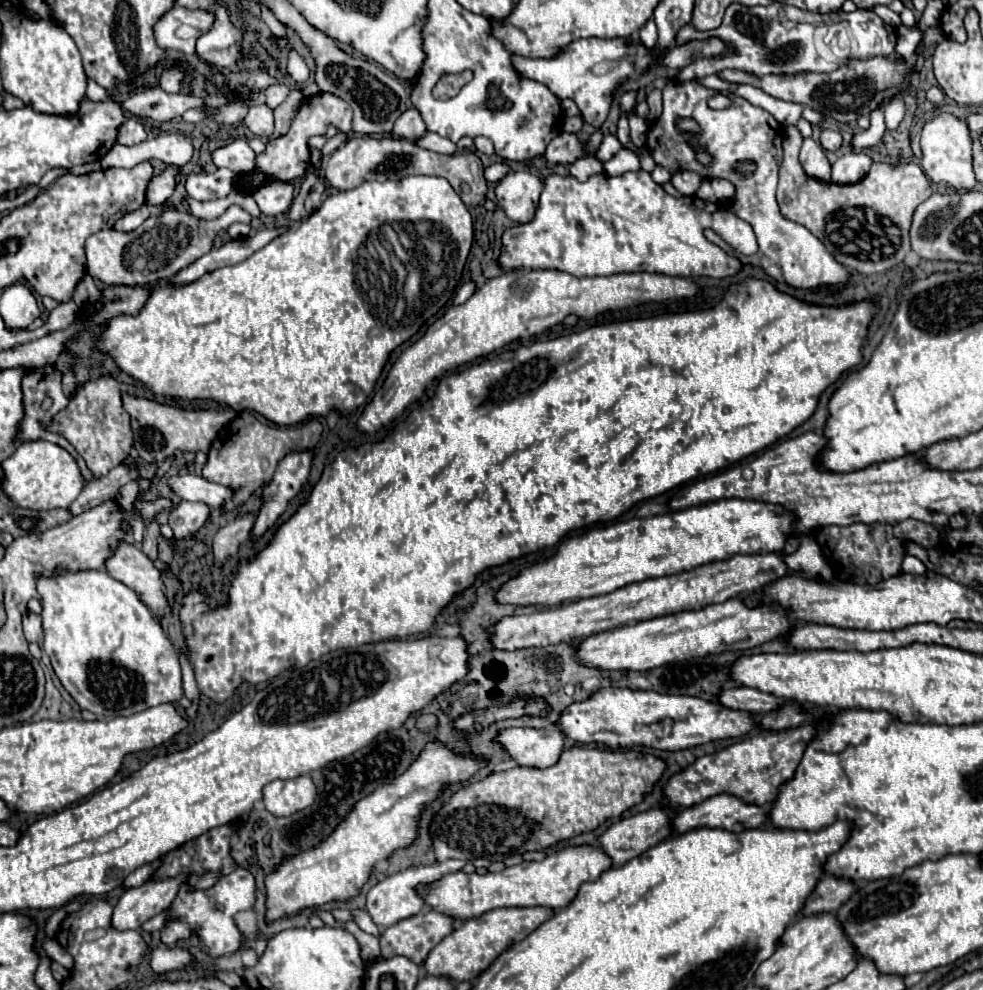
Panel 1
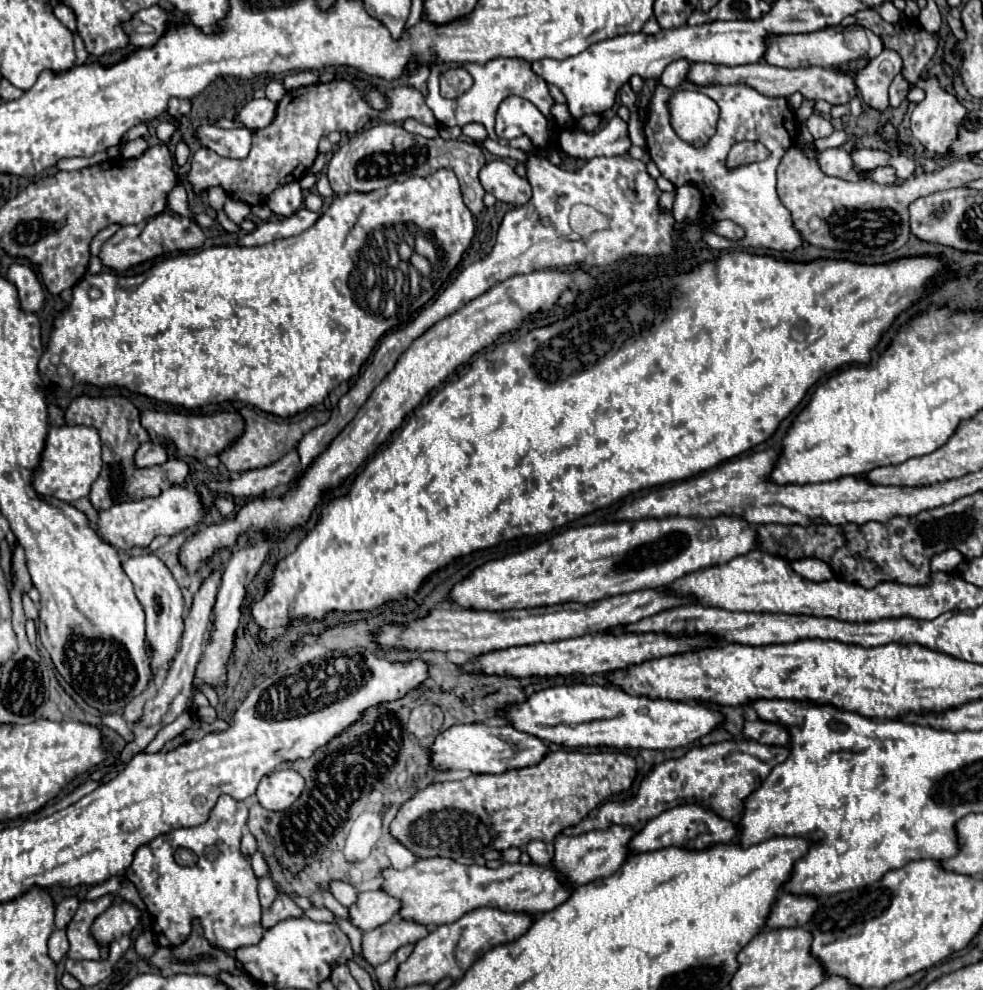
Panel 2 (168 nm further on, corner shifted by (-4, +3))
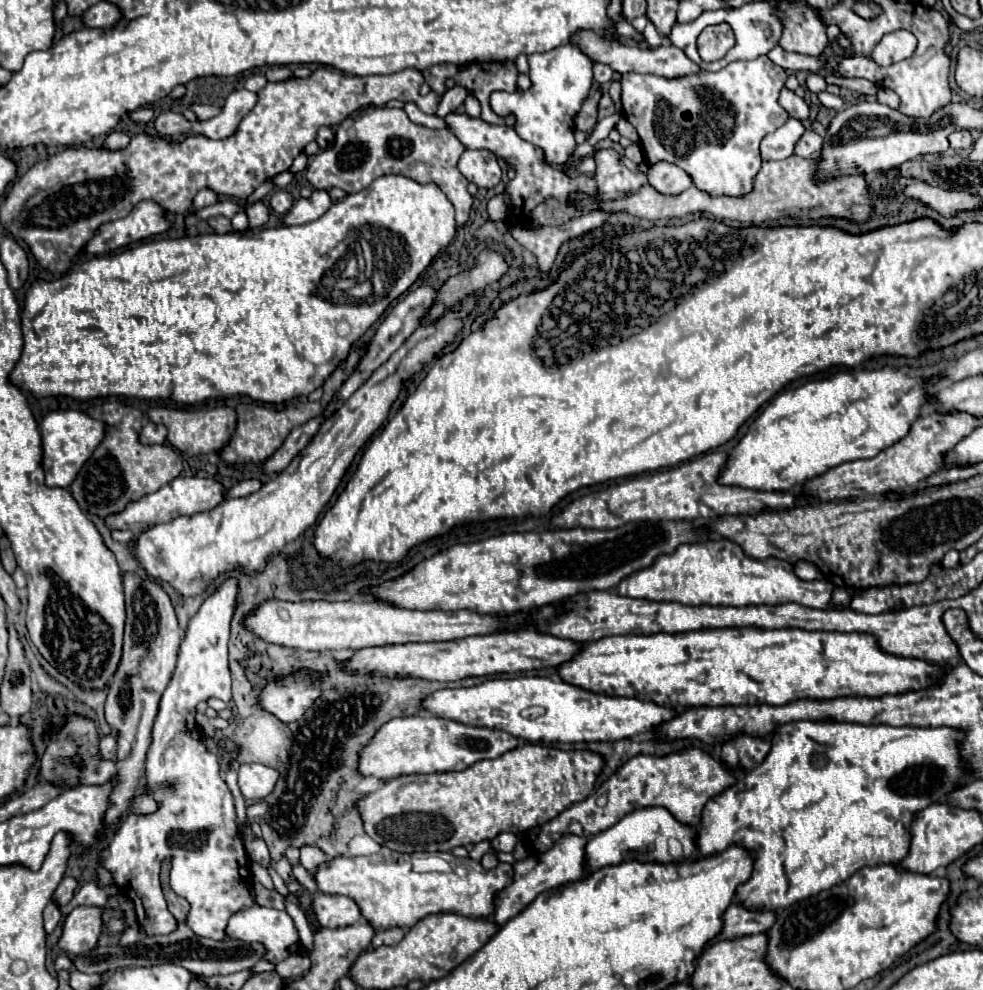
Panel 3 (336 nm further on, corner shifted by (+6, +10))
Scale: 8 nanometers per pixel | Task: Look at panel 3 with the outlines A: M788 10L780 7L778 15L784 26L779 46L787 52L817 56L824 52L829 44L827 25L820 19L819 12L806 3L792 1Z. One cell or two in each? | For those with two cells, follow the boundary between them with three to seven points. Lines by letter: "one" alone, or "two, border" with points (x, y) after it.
A: one

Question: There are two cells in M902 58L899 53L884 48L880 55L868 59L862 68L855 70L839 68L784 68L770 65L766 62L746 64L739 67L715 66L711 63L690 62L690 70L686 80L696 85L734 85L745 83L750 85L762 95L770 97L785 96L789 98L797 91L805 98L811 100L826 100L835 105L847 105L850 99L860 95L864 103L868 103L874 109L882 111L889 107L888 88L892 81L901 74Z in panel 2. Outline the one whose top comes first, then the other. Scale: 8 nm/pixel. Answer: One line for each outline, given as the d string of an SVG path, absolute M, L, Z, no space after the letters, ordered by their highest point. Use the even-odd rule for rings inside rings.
M884 48L880 55L868 59L862 68L844 69L844 73L854 78L858 95L864 103L882 111L889 107L888 88L901 74L902 58L899 53Z
M690 62L690 70L688 71L686 80L696 85L734 85L737 83L745 83L750 85L762 95L770 97L785 96L789 98L797 91L805 98L811 100L826 100L835 105L847 105L850 99L858 95L857 85L854 78L845 74L839 68L822 68L822 67L806 67L806 68L784 68L770 65L766 62L756 64L746 64L739 67L715 66L711 63Z

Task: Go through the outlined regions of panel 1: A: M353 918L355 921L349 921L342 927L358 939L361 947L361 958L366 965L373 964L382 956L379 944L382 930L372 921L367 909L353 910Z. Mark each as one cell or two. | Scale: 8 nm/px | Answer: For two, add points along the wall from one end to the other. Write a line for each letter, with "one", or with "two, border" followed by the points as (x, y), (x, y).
A: two, border (355, 921), (361, 929), (378, 938)

